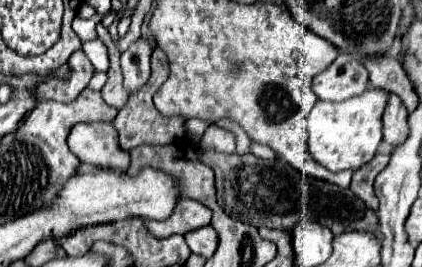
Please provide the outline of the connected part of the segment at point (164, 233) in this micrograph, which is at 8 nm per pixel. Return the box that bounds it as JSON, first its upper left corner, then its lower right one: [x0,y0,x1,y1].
[143,199,211,239]

